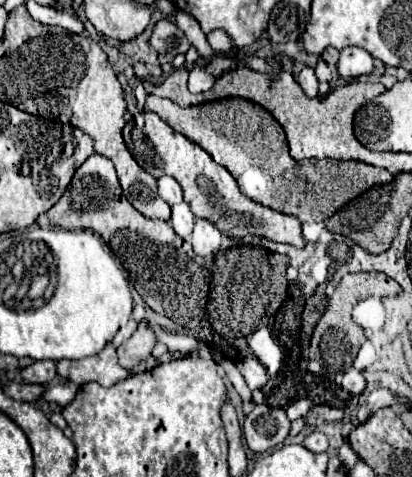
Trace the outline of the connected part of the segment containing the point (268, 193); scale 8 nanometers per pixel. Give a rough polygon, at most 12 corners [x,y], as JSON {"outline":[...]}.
{"outline":[[148,95],[174,131],[246,197],[326,221],[386,169],[288,155],[280,123],[248,99],[180,107]]}

